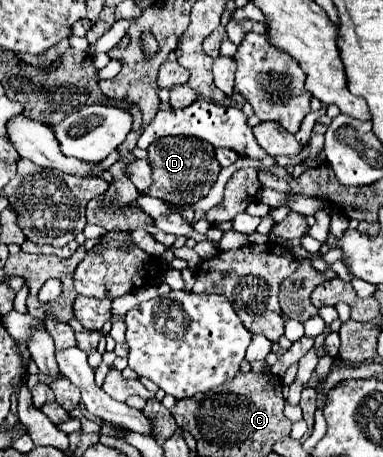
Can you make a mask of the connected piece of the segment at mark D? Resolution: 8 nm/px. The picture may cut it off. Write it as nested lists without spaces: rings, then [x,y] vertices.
[[[167,135],[167,137],[151,143],[147,147],[147,153],[149,153],[147,161],[151,163],[151,169],[153,169],[153,173],[151,173],[153,183],[147,191],[147,195],[157,197],[173,207],[187,207],[187,205],[193,205],[199,199],[207,197],[207,193],[215,185],[217,175],[221,171],[221,165],[215,159],[213,145],[203,139],[195,139],[195,137]]]

